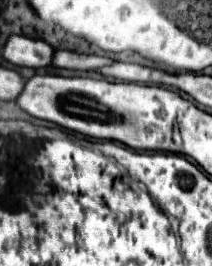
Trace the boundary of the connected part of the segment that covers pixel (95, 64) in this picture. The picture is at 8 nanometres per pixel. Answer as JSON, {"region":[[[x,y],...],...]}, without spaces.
{"region":[[[56,50],[54,54],[54,66],[68,68],[68,70],[98,70],[100,66],[108,66],[108,62],[114,60],[100,58],[100,56],[86,56],[70,50]]]}

